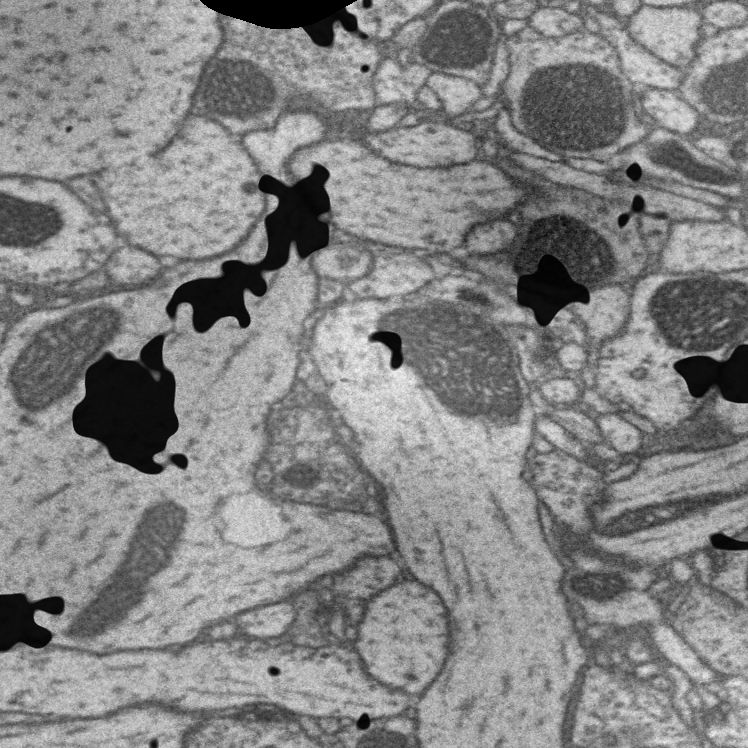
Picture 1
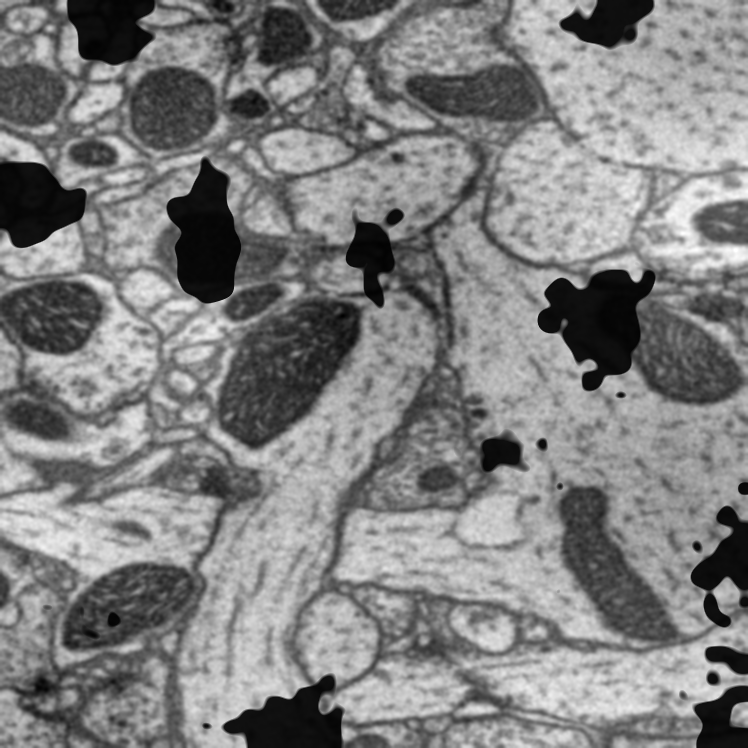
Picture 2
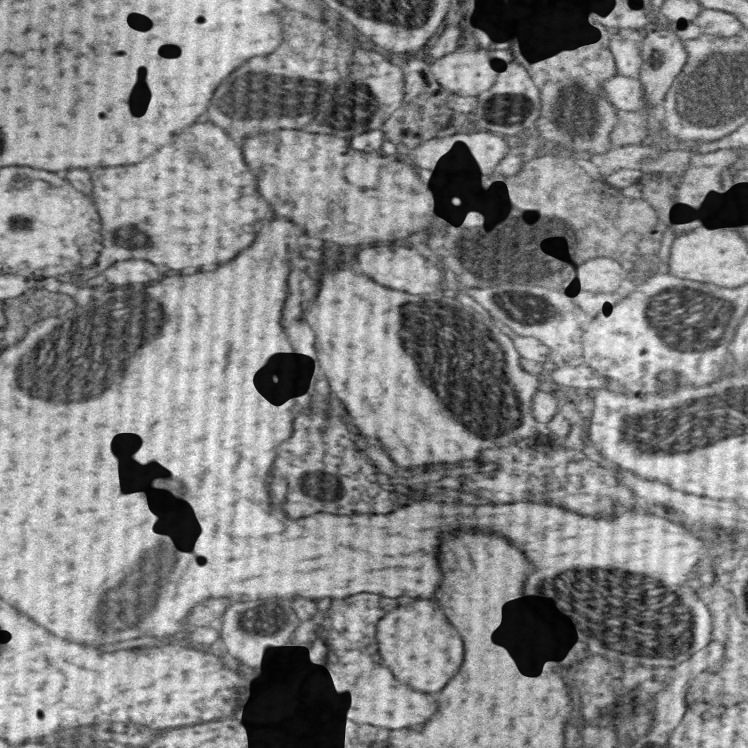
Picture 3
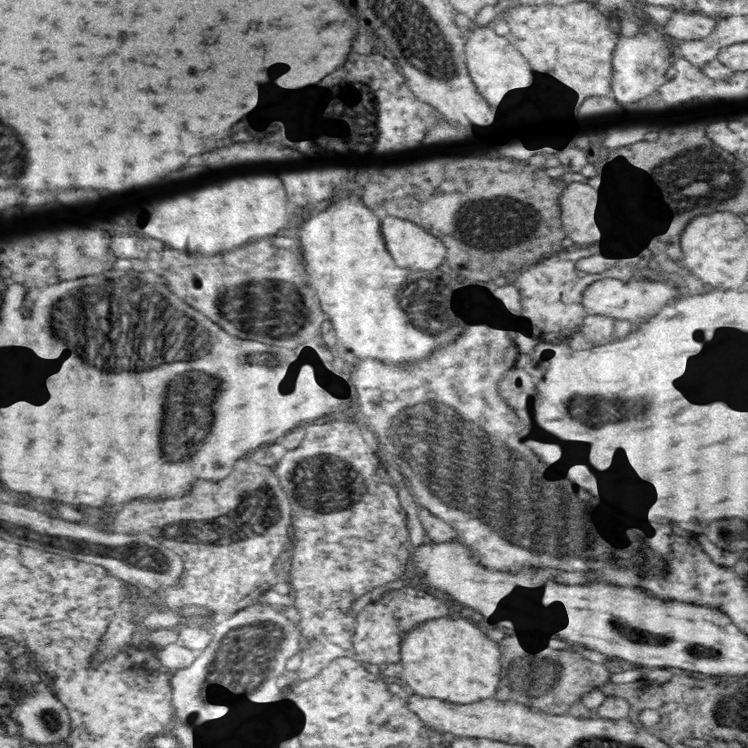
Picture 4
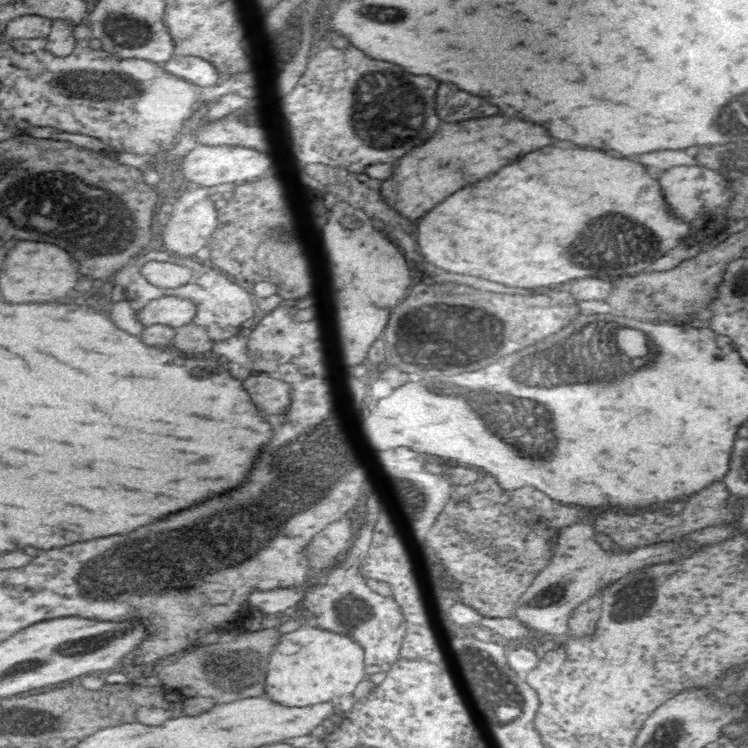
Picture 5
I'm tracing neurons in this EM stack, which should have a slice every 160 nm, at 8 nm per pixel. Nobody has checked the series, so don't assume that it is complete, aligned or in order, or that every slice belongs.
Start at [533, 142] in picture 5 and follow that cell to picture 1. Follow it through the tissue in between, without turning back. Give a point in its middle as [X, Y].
[347, 184]

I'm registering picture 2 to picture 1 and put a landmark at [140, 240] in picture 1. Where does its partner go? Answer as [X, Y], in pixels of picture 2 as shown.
[607, 240]

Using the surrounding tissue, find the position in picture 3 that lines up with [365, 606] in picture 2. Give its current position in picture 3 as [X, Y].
[382, 606]

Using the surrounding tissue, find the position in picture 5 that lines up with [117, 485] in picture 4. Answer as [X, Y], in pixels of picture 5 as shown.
[608, 504]

